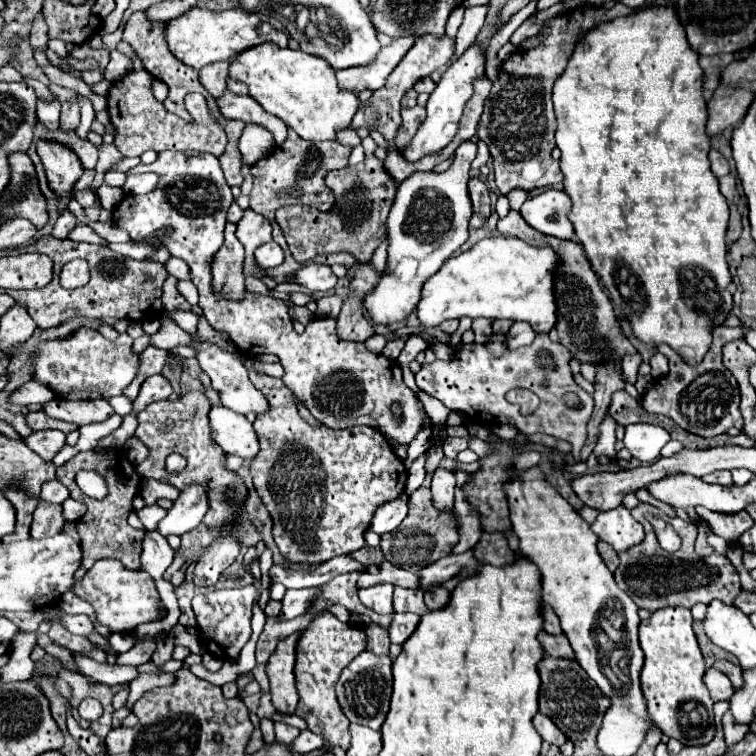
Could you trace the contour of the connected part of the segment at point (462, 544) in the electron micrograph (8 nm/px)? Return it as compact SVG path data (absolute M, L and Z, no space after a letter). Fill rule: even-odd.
M454 472L456 474L456 502L454 502L454 516L458 522L458 536L460 542L454 546L454 550L450 554L462 554L466 550L470 550L478 538L480 538L480 520L478 514L472 510L472 506L466 502L464 494L460 492L460 486L466 482L468 474L466 472Z

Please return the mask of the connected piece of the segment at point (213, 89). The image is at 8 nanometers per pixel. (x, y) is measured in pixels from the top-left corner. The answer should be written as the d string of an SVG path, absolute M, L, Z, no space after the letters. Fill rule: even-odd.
M228 60L224 62L214 62L214 64L208 64L206 68L200 70L200 82L202 86L214 96L222 96L224 88L226 88L226 78L228 78Z

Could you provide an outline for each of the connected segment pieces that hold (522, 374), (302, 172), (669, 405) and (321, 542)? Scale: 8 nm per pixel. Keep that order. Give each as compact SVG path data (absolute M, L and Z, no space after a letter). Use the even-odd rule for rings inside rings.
M536 334L536 340L534 344L530 346L524 346L524 348L518 348L518 350L506 350L502 356L494 356L486 344L478 344L478 342L472 342L472 344L462 344L460 348L456 348L454 352L454 358L452 360L436 360L432 364L424 364L422 370L416 374L416 386L424 392L428 392L430 396L438 398L446 408L454 410L454 412L460 412L464 416L468 416L470 420L480 420L482 422L498 422L498 424L514 424L518 426L520 432L524 434L536 434L536 432L544 432L544 434L550 434L554 438L560 438L560 440L566 440L570 446L572 446L572 456L576 462L580 462L580 450L586 442L586 424L592 416L592 408L594 408L594 400L592 396L582 390L576 382L574 382L574 376L572 376L572 370L570 370L570 352L566 352L566 348L562 348L562 344L558 342L552 342L548 338L548 334ZM544 348L544 350L550 350L552 356L554 356L554 362L556 362L556 370L540 370L538 364L536 364L536 352ZM512 388L528 388L532 390L538 398L540 398L540 406L536 408L536 412L524 416L520 412L520 408L516 404L510 404L506 400L506 392L512 390Z
M294 130L288 132L288 138L284 144L276 146L266 158L262 158L258 164L252 166L252 174L254 174L254 188L250 192L250 208L266 218L270 218L270 224L274 228L274 240L282 246L284 250L284 262L278 268L268 268L266 274L280 282L288 282L290 276L294 276L296 272L296 262L292 260L290 252L288 252L288 244L284 240L284 232L280 228L280 224L274 218L274 212L282 206L288 204L308 204L308 206L316 206L318 210L328 210L332 208L334 196L330 192L330 188L326 188L324 184L324 176L332 170L332 168L346 168L348 164L348 156L350 156L350 148L338 144L338 142L310 142L310 140L302 140ZM286 188L302 188L300 196L288 196L284 190Z
M728 326L714 328L712 348L706 354L706 358L696 366L684 364L682 358L670 346L660 344L658 352L662 352L668 358L670 372L668 376L652 384L652 390L644 394L642 406L652 414L664 414L672 418L682 430L692 432L696 436L704 436L704 438L724 434L732 426L742 428L742 414L738 410L740 390L738 390L736 378L730 372L726 372L726 366L722 364L722 348L730 340L744 338L744 334L746 334L746 328L728 328Z
M242 358L246 370L250 372L252 384L264 392L270 402L270 410L256 416L254 430L260 440L260 452L252 460L250 472L254 476L256 492L260 494L264 506L268 508L274 522L274 540L280 554L292 564L324 564L326 560L350 554L362 548L364 532L370 526L372 514L384 502L398 498L406 484L406 466L394 454L392 446L382 434L370 426L354 426L346 430L330 430L326 426L306 424L296 410L294 394L282 384L280 378L272 378L254 370L250 358Z

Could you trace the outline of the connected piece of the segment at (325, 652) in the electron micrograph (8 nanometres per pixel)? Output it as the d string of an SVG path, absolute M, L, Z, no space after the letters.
M328 610L314 616L314 620L308 624L306 630L300 632L298 644L296 644L296 688L300 694L300 702L296 708L296 714L308 722L308 728L316 734L322 734L326 738L326 748L342 746L348 750L350 746L350 732L348 732L348 718L344 716L336 694L334 684L340 676L340 672L352 662L356 654L360 654L366 648L366 636L362 630L354 630L350 624L340 622L334 614Z

